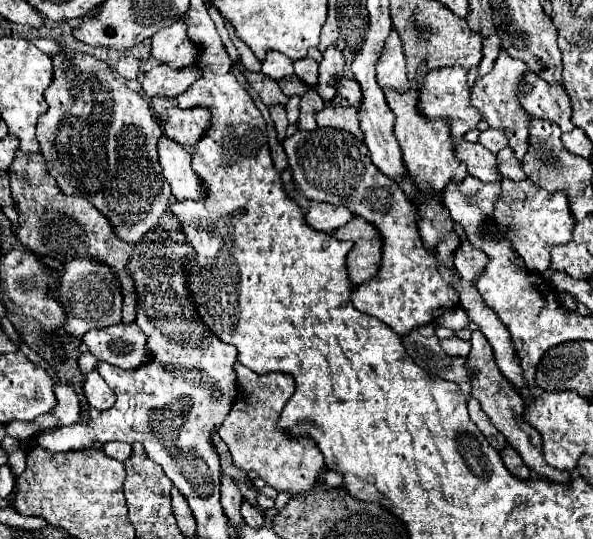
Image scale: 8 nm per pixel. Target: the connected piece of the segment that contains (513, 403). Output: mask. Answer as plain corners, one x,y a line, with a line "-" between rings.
473,331
471,335
471,353
469,353
469,367
471,369
477,369
477,377
471,381
471,395
479,399
481,403
481,409
487,413
487,417
491,419
493,427
497,431
501,431
505,435
505,439
517,449
517,453
521,455
521,459
525,461
525,465
539,477
545,477
549,481
555,481
555,483
561,483
565,487
569,487
571,483
571,473
569,471
559,471
551,465
547,465
543,461
543,439
541,435
537,433
535,427
531,427
527,421
525,421
525,401
519,397
519,393
509,385
509,381
505,381
505,377
501,375
499,367
495,365
495,359
493,359
493,349
491,345
487,343
485,335
481,331

